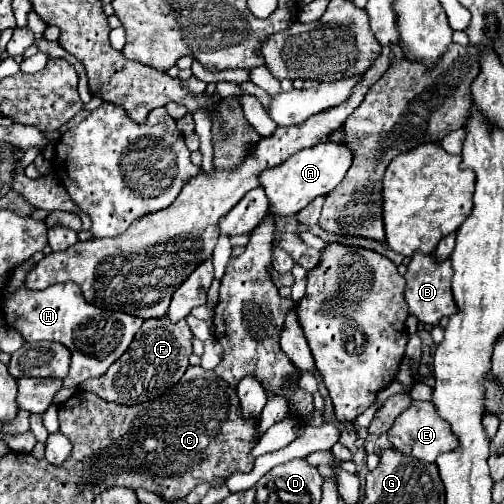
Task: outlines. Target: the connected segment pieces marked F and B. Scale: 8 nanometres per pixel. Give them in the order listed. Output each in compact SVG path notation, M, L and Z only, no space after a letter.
M165 316L163 318L151 318L145 320L139 334L127 348L127 354L119 358L119 362L113 362L107 374L103 378L91 378L79 386L83 392L93 392L99 398L123 406L143 404L147 400L157 398L163 394L171 384L179 382L185 368L189 366L189 354L191 354L191 330L185 320L173 324Z
M415 252L409 266L407 266L407 274L405 274L405 302L409 306L409 312L413 316L417 316L417 320L421 324L431 324L437 326L439 320L443 316L451 316L453 312L457 312L457 306L453 302L453 294L451 294L451 260L445 262L435 262L435 258L429 254L421 254Z

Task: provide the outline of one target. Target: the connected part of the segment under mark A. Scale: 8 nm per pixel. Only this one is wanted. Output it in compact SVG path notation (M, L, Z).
M327 142L317 144L311 148L301 150L299 154L293 154L287 162L265 170L259 174L259 182L269 198L269 210L273 216L293 216L299 210L303 210L313 198L325 196L331 192L345 176L345 172L351 166L351 150L343 144Z

